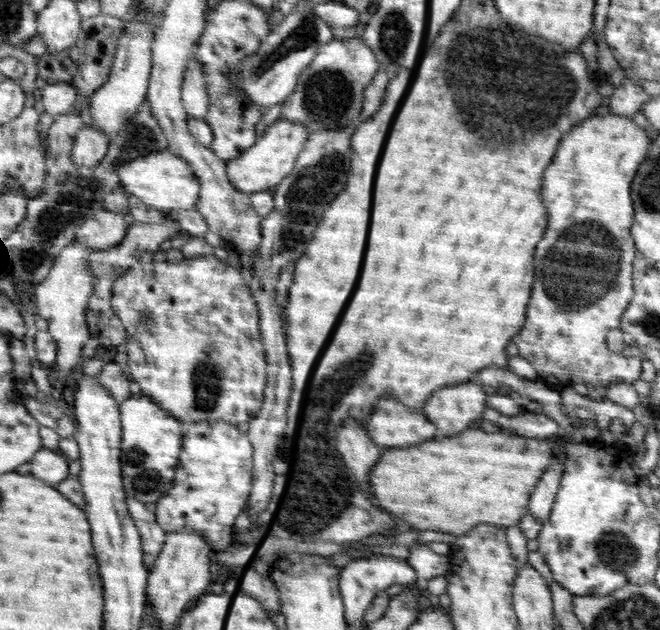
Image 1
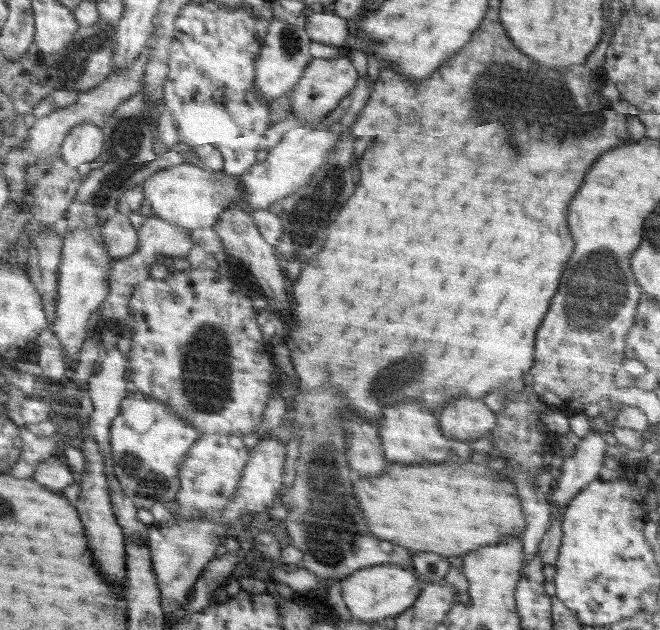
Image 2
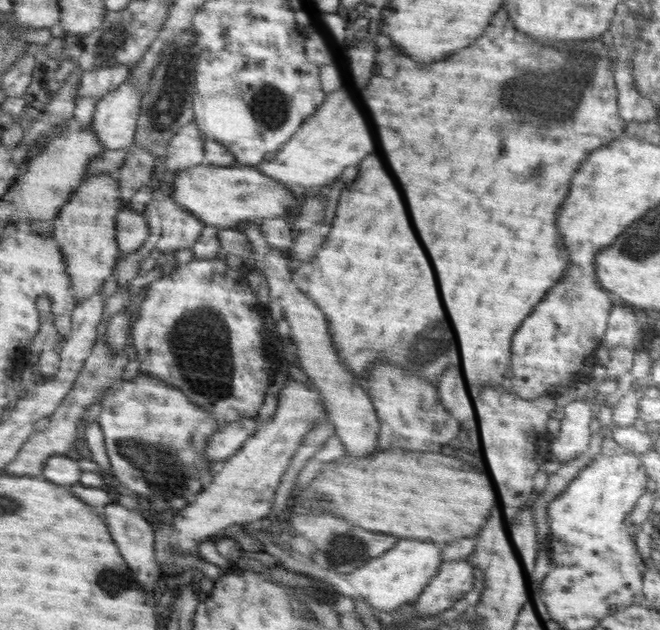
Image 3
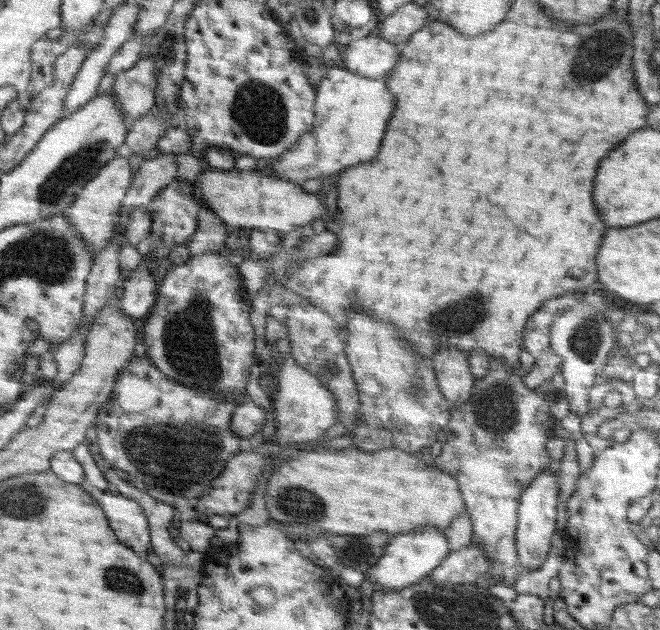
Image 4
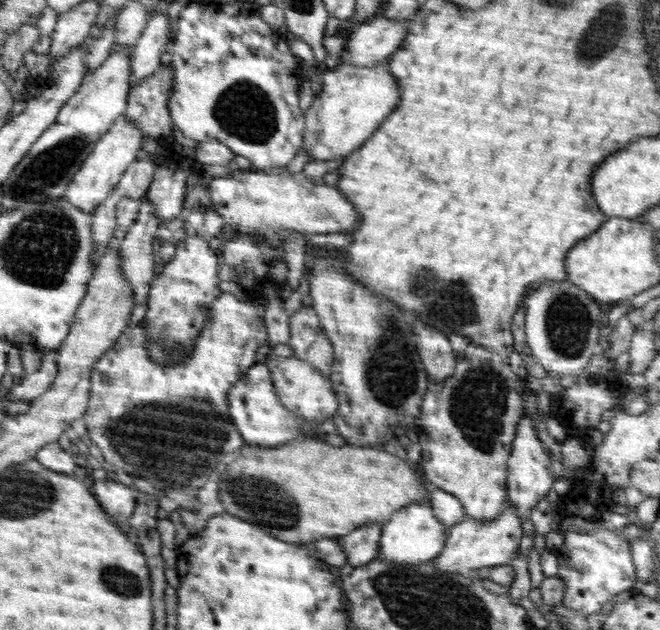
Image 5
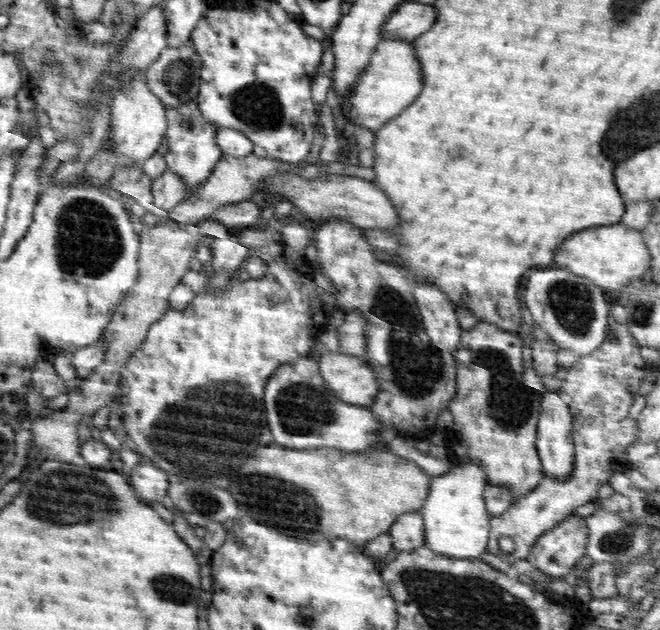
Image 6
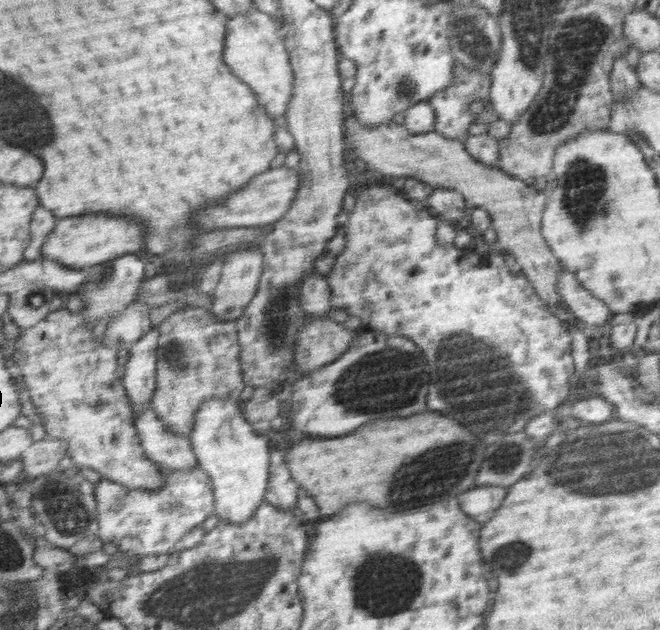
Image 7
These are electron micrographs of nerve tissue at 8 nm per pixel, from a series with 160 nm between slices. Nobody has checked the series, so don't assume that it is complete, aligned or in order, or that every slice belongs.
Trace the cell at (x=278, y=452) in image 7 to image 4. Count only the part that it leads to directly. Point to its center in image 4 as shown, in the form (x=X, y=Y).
(x=362, y=553)

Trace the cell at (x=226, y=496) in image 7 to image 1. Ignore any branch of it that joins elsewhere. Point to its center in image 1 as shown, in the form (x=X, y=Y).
(x=363, y=579)

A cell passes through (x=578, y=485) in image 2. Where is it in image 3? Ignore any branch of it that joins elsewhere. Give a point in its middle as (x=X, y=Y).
(x=575, y=437)

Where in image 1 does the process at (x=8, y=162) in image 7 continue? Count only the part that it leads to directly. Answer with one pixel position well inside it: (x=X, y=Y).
(x=584, y=267)

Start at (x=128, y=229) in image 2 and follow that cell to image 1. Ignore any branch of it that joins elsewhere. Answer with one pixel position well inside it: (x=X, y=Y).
(x=100, y=233)

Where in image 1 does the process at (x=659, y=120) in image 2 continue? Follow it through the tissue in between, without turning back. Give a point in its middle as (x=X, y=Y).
(x=630, y=97)

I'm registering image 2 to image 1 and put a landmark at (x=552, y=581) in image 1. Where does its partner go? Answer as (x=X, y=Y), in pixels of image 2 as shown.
(x=554, y=614)

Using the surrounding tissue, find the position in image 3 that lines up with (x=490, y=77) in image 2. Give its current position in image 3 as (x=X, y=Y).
(x=488, y=81)

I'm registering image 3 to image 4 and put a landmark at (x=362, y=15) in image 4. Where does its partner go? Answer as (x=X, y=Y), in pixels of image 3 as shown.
(x=340, y=24)

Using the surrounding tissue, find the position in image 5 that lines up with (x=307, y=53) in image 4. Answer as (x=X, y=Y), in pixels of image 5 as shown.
(x=289, y=53)

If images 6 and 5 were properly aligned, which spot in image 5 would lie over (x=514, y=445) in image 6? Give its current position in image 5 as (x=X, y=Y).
(x=484, y=441)

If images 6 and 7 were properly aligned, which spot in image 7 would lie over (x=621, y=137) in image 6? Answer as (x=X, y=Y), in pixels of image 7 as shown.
(x=44, y=131)

